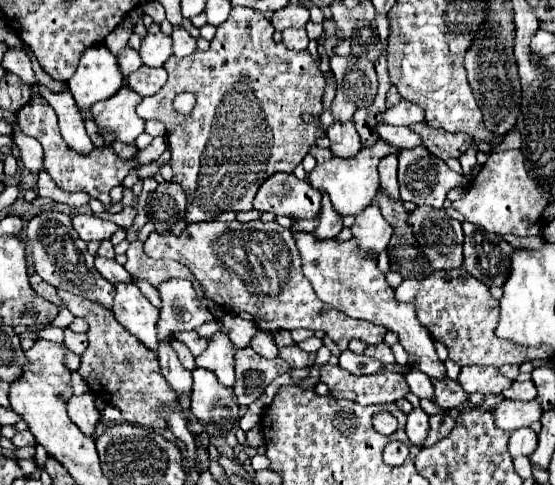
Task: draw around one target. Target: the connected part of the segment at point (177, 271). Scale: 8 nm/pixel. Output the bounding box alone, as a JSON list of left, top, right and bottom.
[124,240,192,286]

